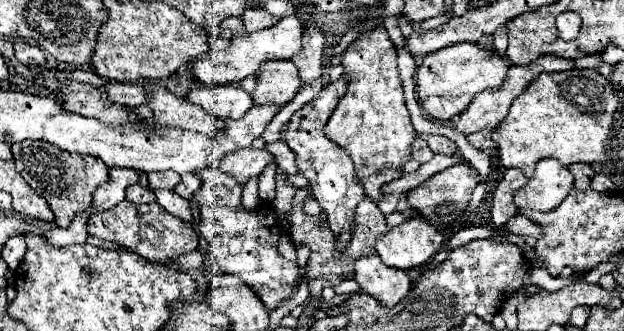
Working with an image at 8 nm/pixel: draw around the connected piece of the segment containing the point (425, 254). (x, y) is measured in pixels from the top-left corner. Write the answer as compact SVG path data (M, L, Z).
M408 218L376 240L376 254L390 268L410 270L426 264L442 250L444 236L426 220Z

